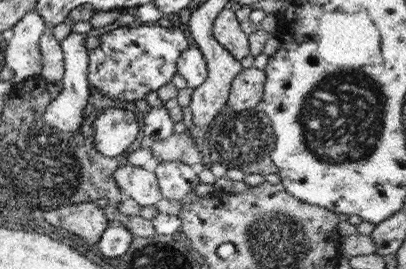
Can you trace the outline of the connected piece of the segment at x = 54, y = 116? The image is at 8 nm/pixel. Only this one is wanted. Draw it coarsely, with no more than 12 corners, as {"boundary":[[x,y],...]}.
{"boundary":[[87,34],[60,40],[63,77],[42,114],[51,131],[79,133],[89,98]]}

